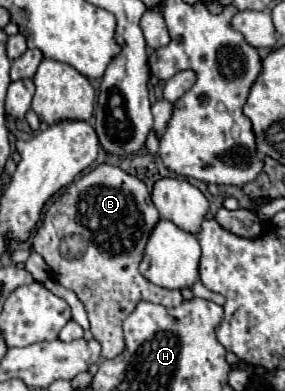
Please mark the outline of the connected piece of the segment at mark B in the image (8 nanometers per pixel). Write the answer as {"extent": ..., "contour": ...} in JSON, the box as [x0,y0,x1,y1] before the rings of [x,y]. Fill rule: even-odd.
{"extent":[32,164,182,358],"contour":[[[100,164],[100,166],[92,168],[88,174],[82,174],[80,178],[76,178],[48,206],[42,222],[34,230],[32,248],[48,264],[52,278],[60,286],[72,290],[84,304],[92,334],[102,344],[102,352],[100,352],[102,358],[114,358],[124,350],[122,322],[140,300],[150,300],[154,304],[162,304],[162,306],[180,304],[182,296],[178,290],[166,290],[166,288],[154,286],[138,272],[138,264],[142,262],[146,242],[148,242],[154,226],[158,224],[158,220],[160,220],[160,214],[158,214],[156,206],[152,204],[150,190],[146,188],[146,184],[142,180],[126,174],[118,166]]]}

